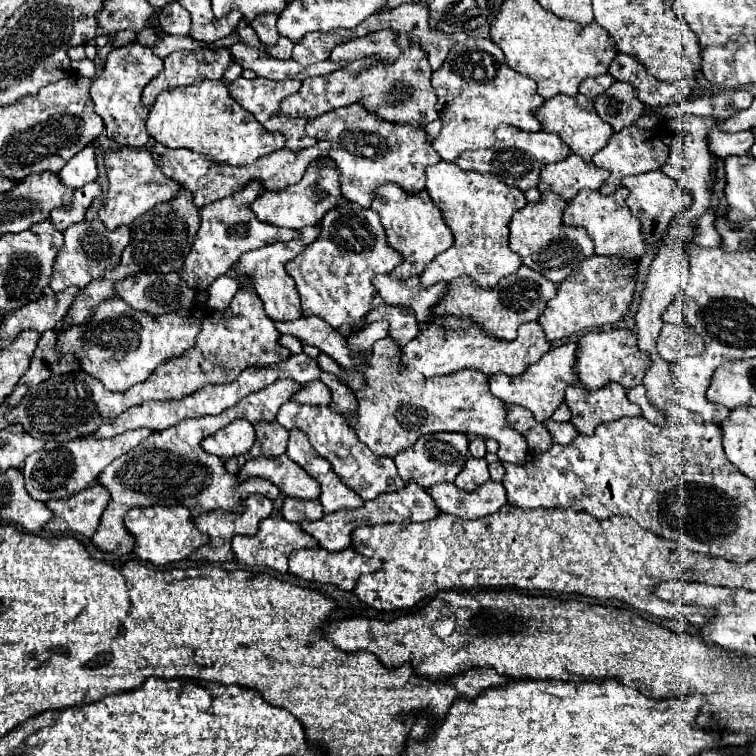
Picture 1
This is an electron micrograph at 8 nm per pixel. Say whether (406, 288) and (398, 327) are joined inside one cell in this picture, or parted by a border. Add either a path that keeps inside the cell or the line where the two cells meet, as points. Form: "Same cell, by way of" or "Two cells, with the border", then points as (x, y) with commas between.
Two cells, with the border (382, 302), (385, 302), (389, 305), (402, 305), (403, 307), (410, 307), (411, 309), (413, 309), (417, 321), (419, 321), (419, 323), (424, 326)

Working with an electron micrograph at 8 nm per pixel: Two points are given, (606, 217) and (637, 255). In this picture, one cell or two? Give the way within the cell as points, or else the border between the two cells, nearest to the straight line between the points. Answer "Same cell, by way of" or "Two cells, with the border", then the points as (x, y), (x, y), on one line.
Same cell, by way of (628, 231)

